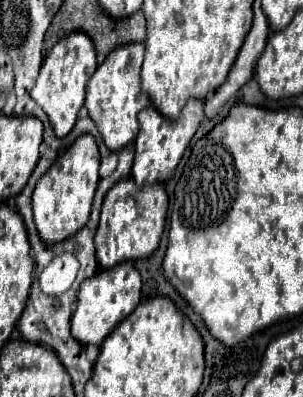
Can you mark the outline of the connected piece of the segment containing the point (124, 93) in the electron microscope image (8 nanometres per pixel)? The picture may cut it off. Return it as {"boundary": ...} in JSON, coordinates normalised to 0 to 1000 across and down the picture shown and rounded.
{"boundary":[[[436,106],[416,116],[396,116],[356,136],[356,146],[317,171],[310,191],[290,202],[284,222],[284,272],[310,312],[323,317],[343,363],[389,383],[409,368],[422,368],[449,338],[455,338],[455,282],[495,262],[495,247],[462,222],[462,171],[475,146],[475,111]]]}

